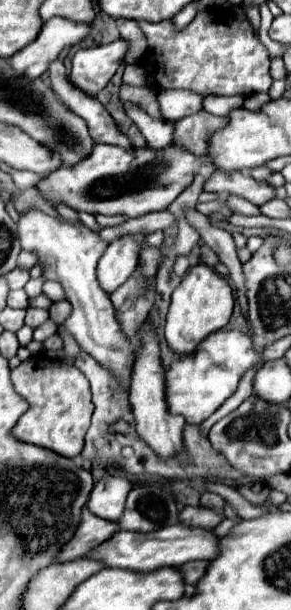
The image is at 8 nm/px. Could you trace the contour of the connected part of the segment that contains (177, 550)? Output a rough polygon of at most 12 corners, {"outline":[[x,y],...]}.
{"outline":[[213,529],[119,531],[87,557],[155,571],[215,559]]}

